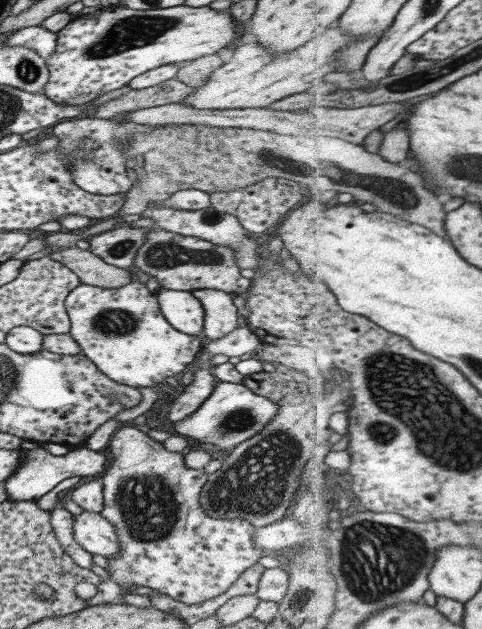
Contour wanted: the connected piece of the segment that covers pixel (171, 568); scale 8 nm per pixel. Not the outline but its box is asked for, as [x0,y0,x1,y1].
[85,426,264,606]

